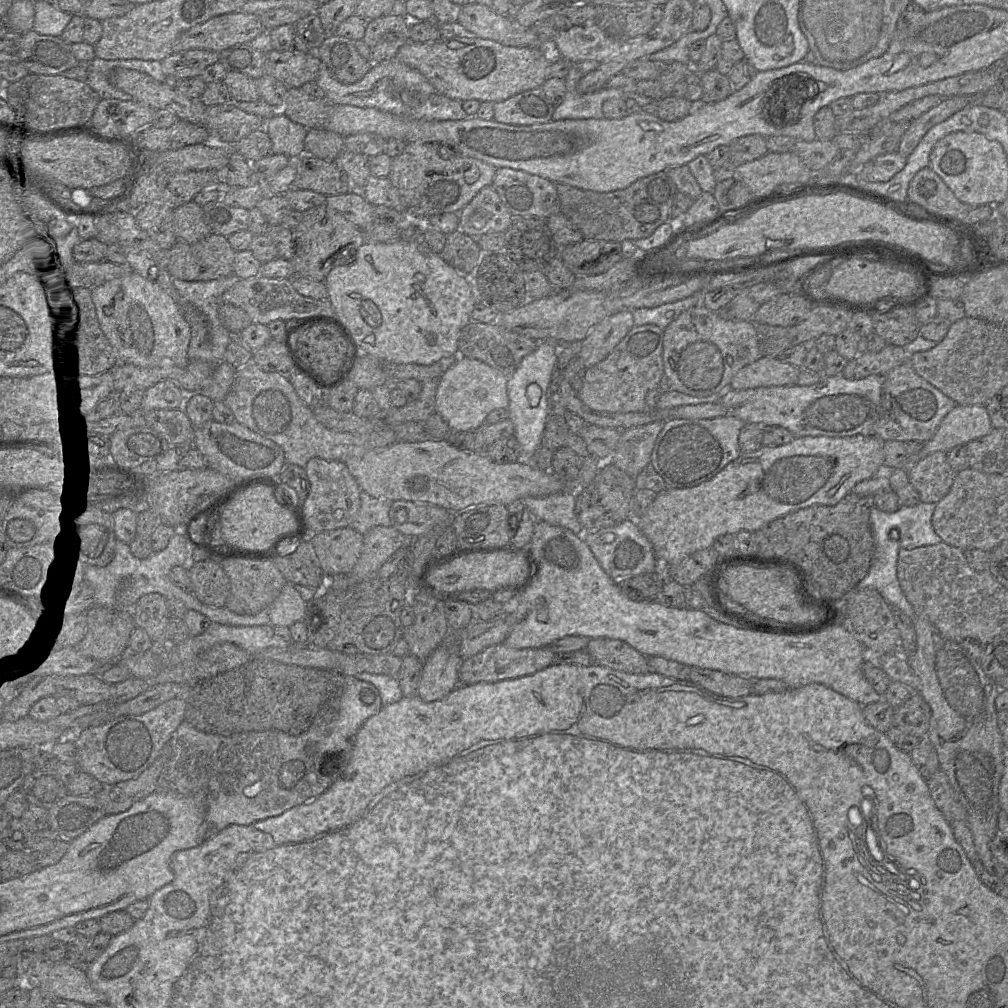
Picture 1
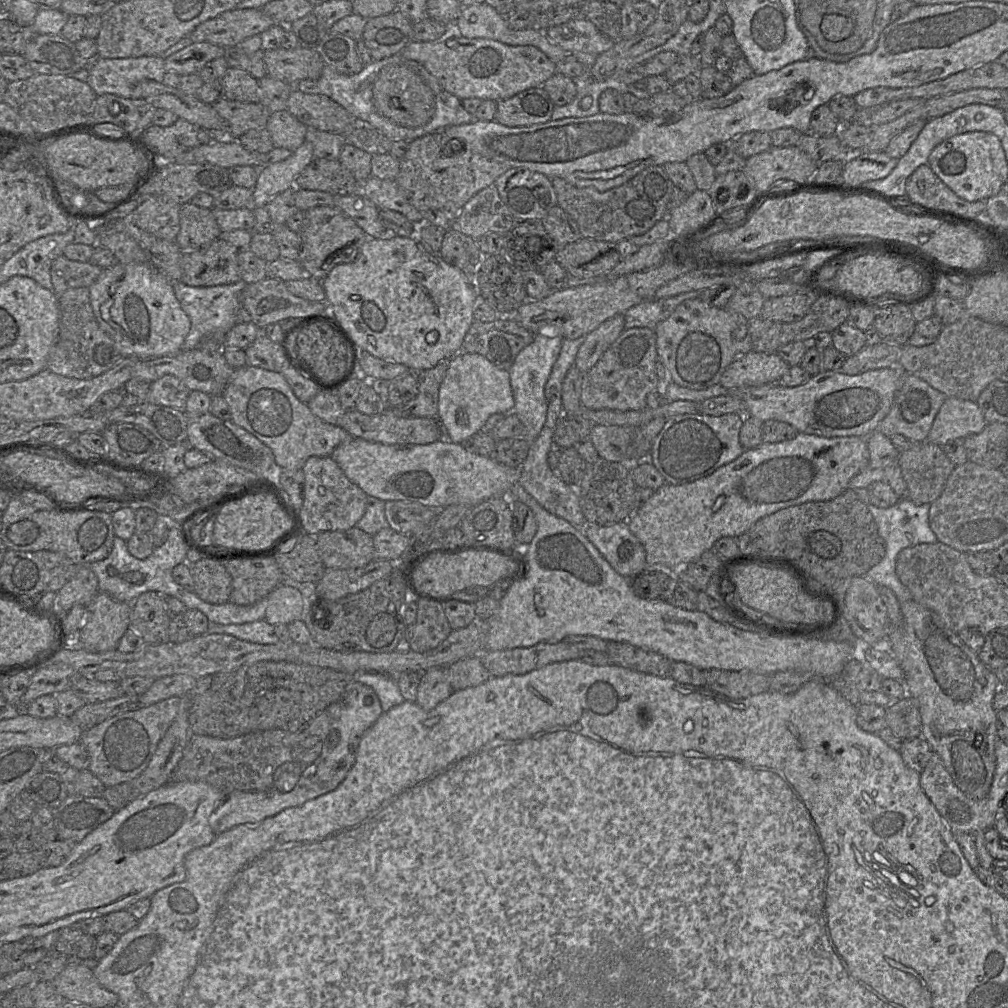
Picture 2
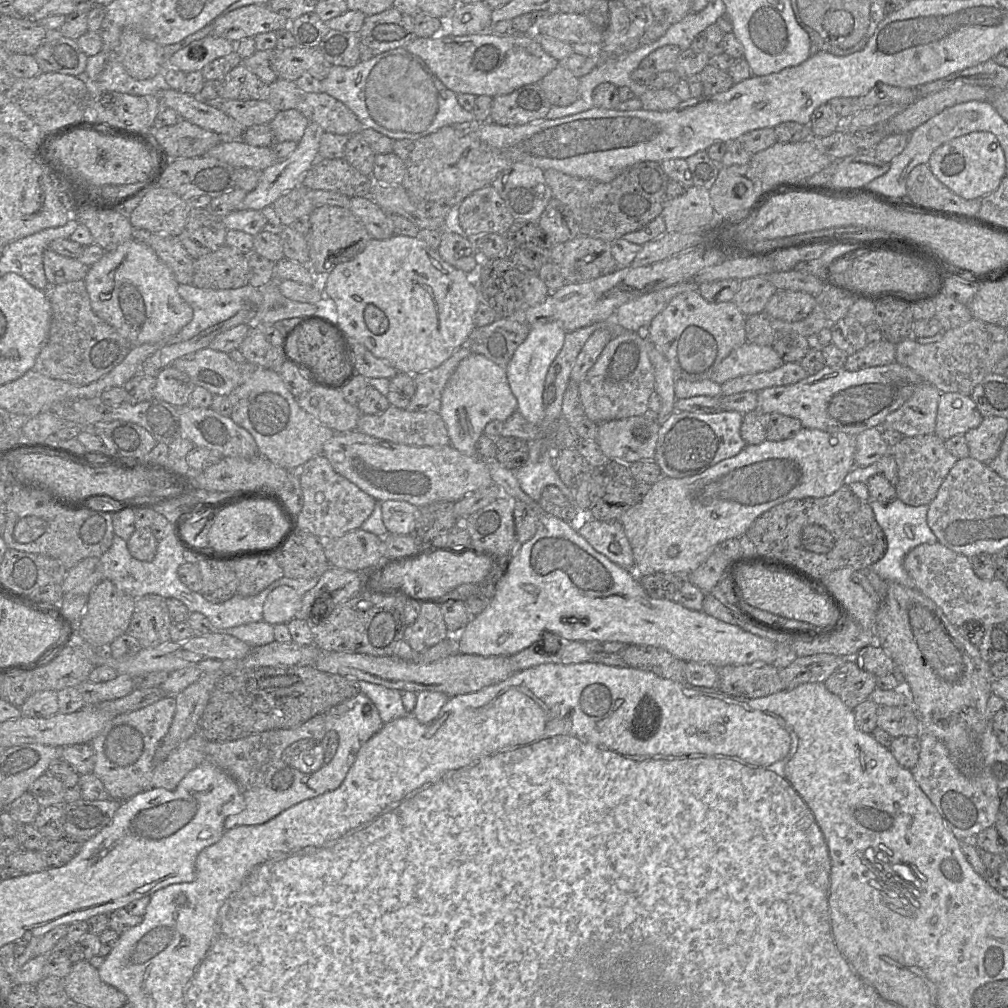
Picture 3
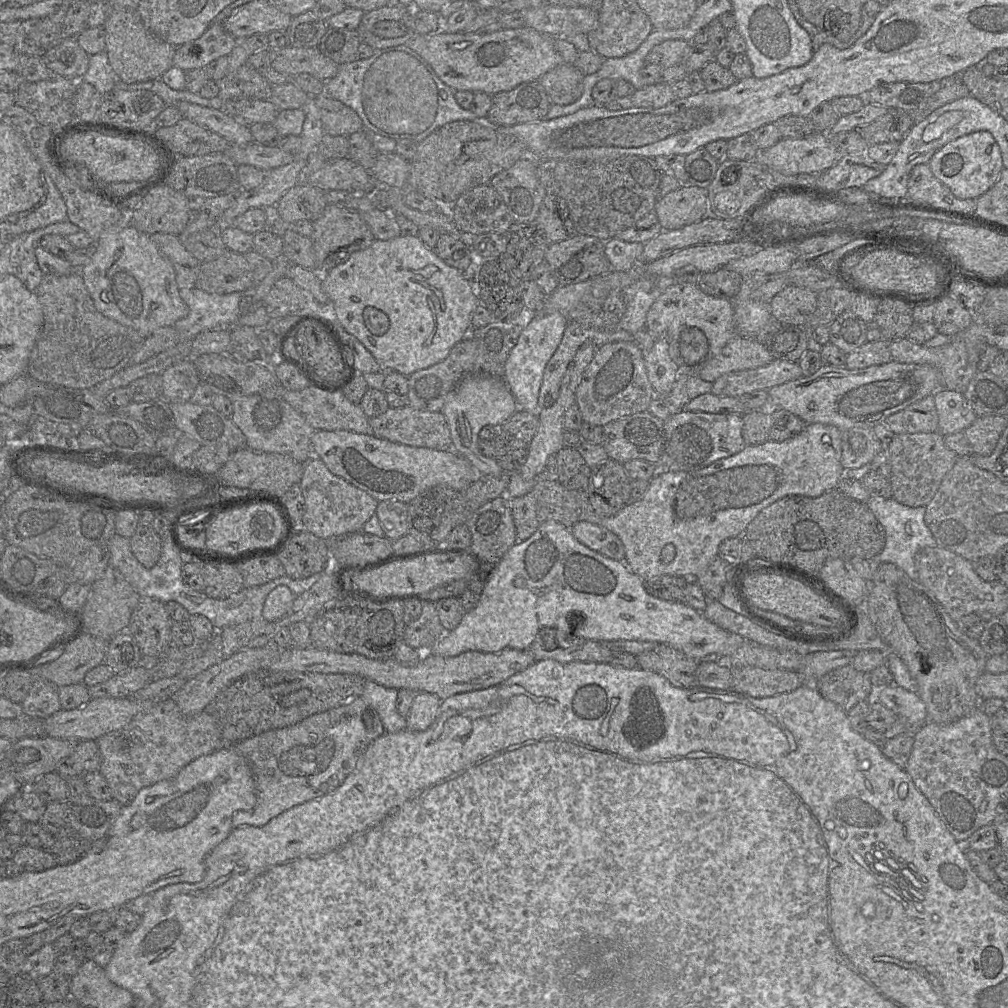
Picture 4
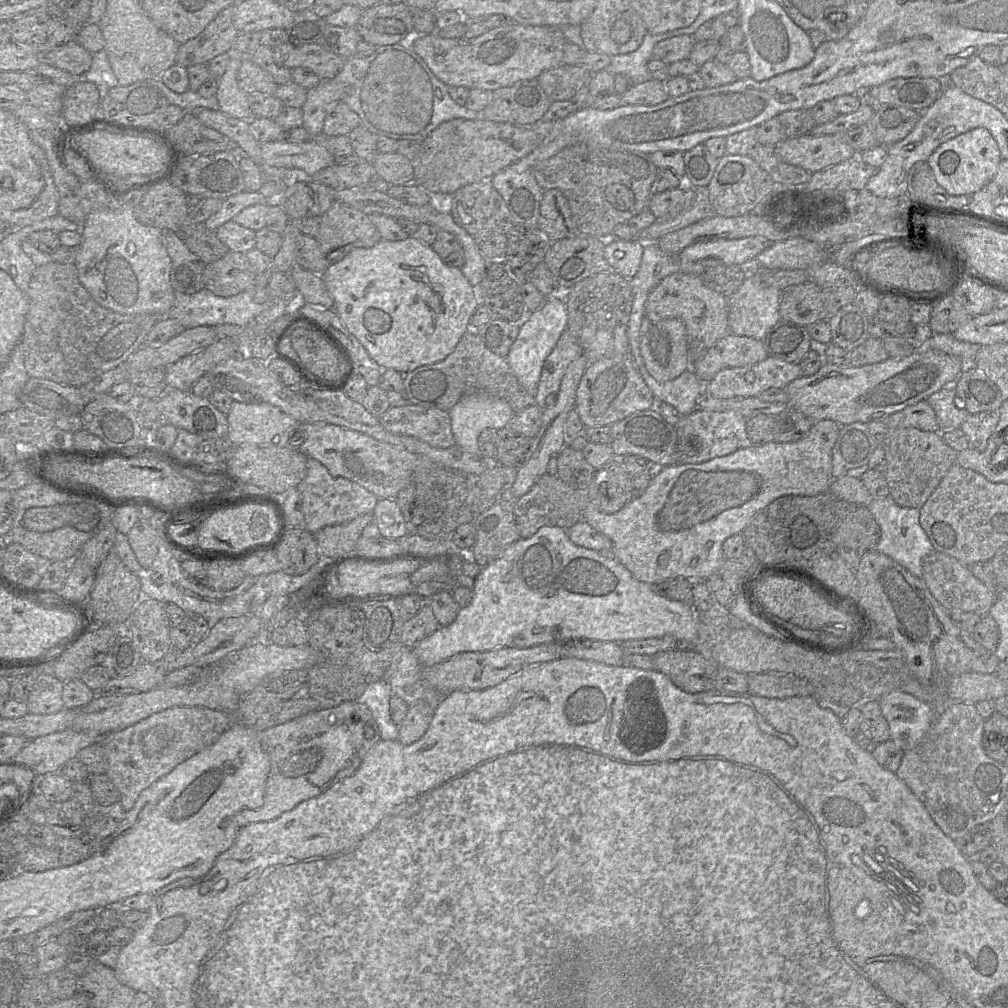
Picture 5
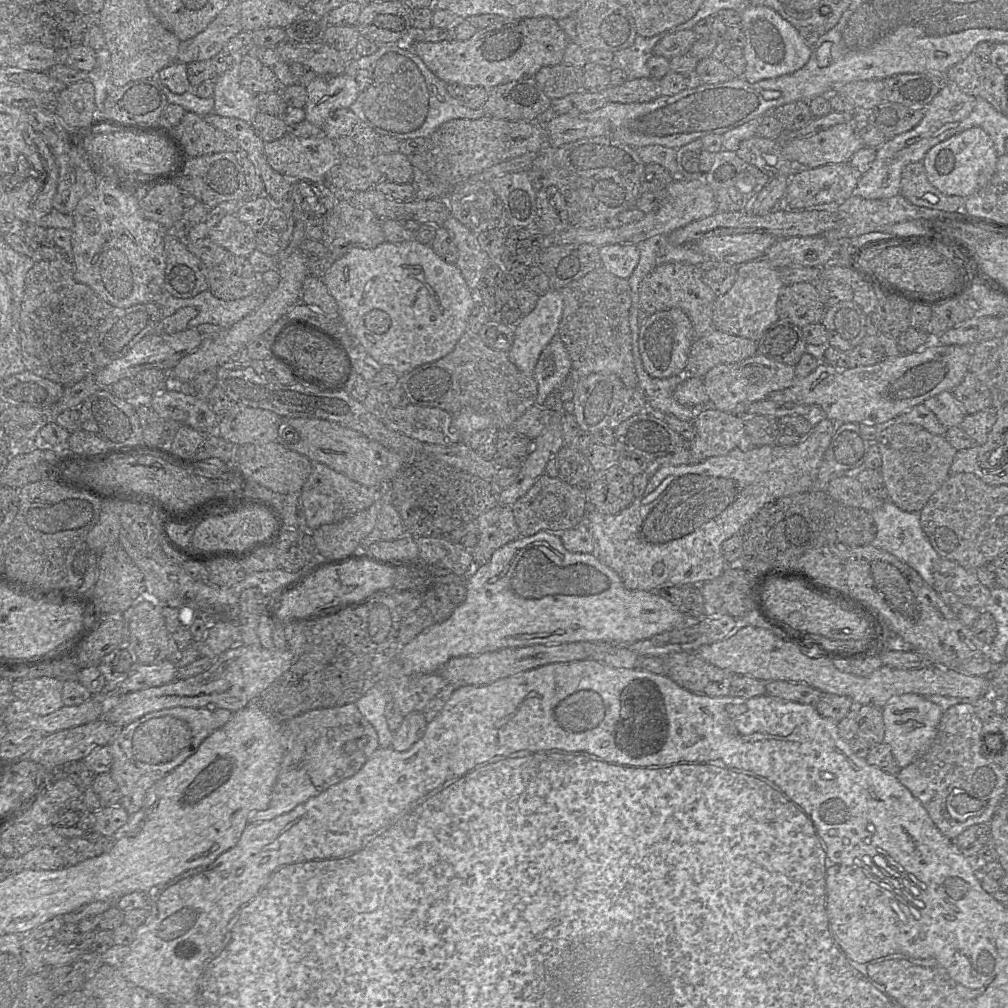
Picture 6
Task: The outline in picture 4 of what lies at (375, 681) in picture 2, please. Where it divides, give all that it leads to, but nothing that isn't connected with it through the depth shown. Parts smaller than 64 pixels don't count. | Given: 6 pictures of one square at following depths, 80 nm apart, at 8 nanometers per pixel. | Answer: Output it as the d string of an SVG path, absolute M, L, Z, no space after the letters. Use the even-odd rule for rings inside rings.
M366 681L361 698L378 714L385 733L396 733L406 729L406 717L401 716L396 708L398 690Z

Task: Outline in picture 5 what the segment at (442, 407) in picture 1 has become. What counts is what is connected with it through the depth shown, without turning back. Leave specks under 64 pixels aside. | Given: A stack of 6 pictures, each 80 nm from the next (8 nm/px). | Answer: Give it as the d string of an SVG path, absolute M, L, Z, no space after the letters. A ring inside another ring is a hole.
M468 392L449 410L456 445L476 457L482 457L478 443L481 432L488 428L495 430L505 428L514 413L510 404L503 399L483 392Z

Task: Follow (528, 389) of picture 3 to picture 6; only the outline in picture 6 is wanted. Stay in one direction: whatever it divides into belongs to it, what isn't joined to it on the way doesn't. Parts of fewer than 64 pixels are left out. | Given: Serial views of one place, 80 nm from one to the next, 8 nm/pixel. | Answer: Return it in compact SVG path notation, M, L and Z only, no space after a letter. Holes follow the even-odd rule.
M551 288L539 297L536 307L523 316L514 329L514 342L508 356L523 373L533 375L541 352L558 333L563 308L560 290Z

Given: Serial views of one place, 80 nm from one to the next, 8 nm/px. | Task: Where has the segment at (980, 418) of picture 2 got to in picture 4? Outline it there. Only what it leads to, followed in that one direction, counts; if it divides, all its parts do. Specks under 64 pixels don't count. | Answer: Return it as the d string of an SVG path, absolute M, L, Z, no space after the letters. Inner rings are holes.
M938 389L933 396L943 436L964 431L978 418L961 392Z

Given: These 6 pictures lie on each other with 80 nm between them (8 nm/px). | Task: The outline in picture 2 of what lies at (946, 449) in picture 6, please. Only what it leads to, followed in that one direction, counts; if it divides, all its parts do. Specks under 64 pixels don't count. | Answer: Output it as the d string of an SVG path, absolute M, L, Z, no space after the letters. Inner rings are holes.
M927 441L901 452L897 462L907 484L907 498L915 505L938 499L955 467L942 446Z

